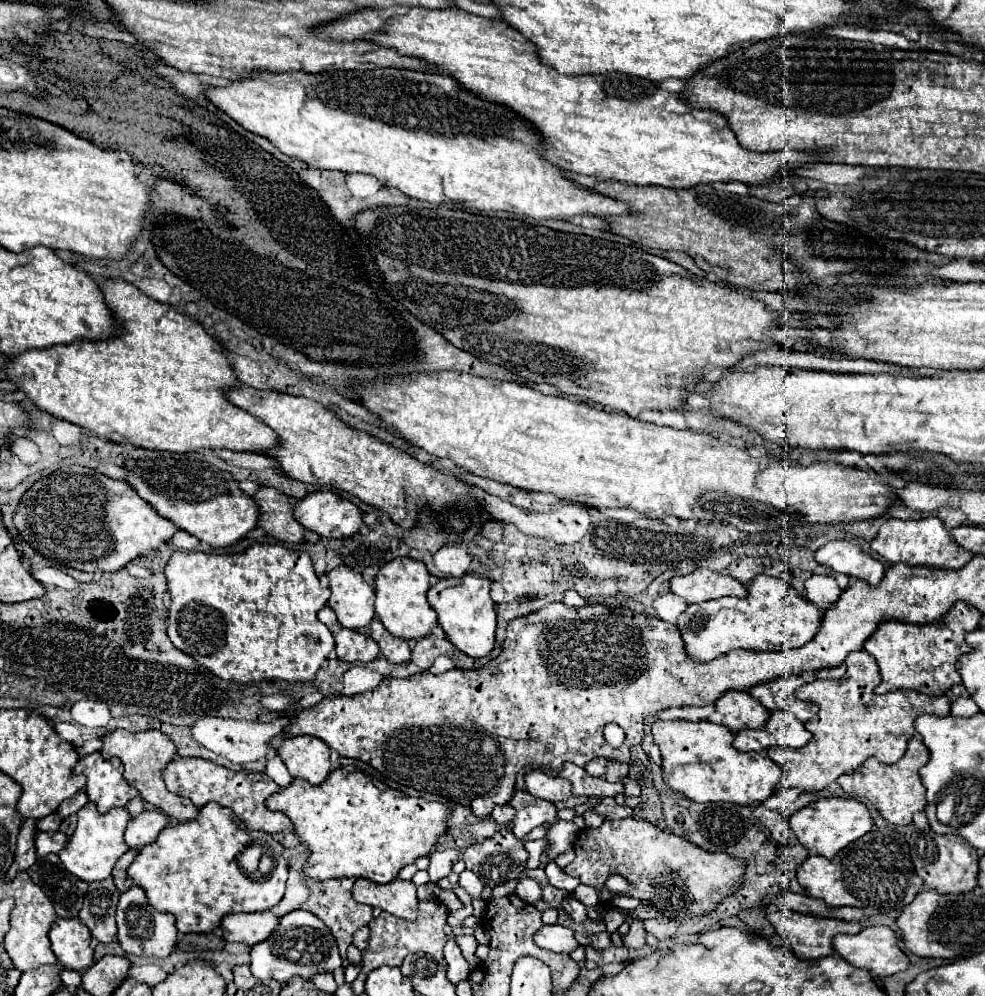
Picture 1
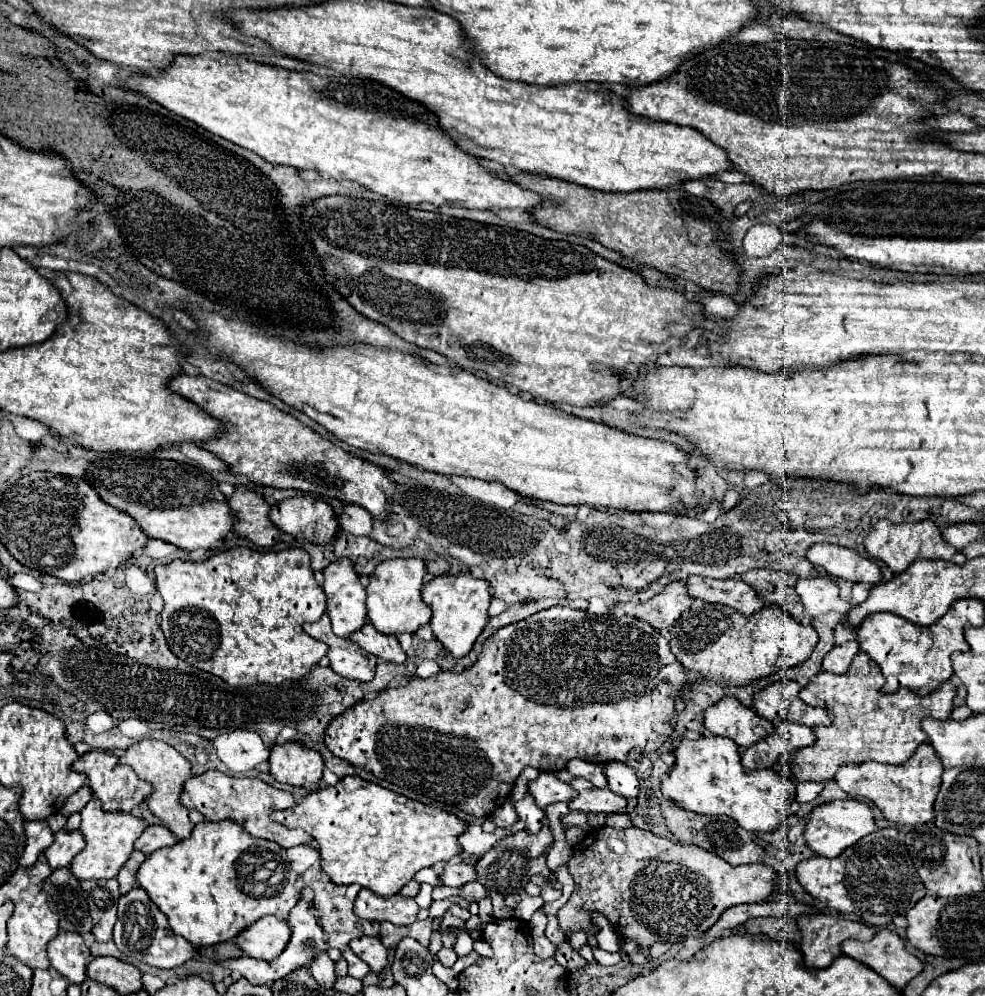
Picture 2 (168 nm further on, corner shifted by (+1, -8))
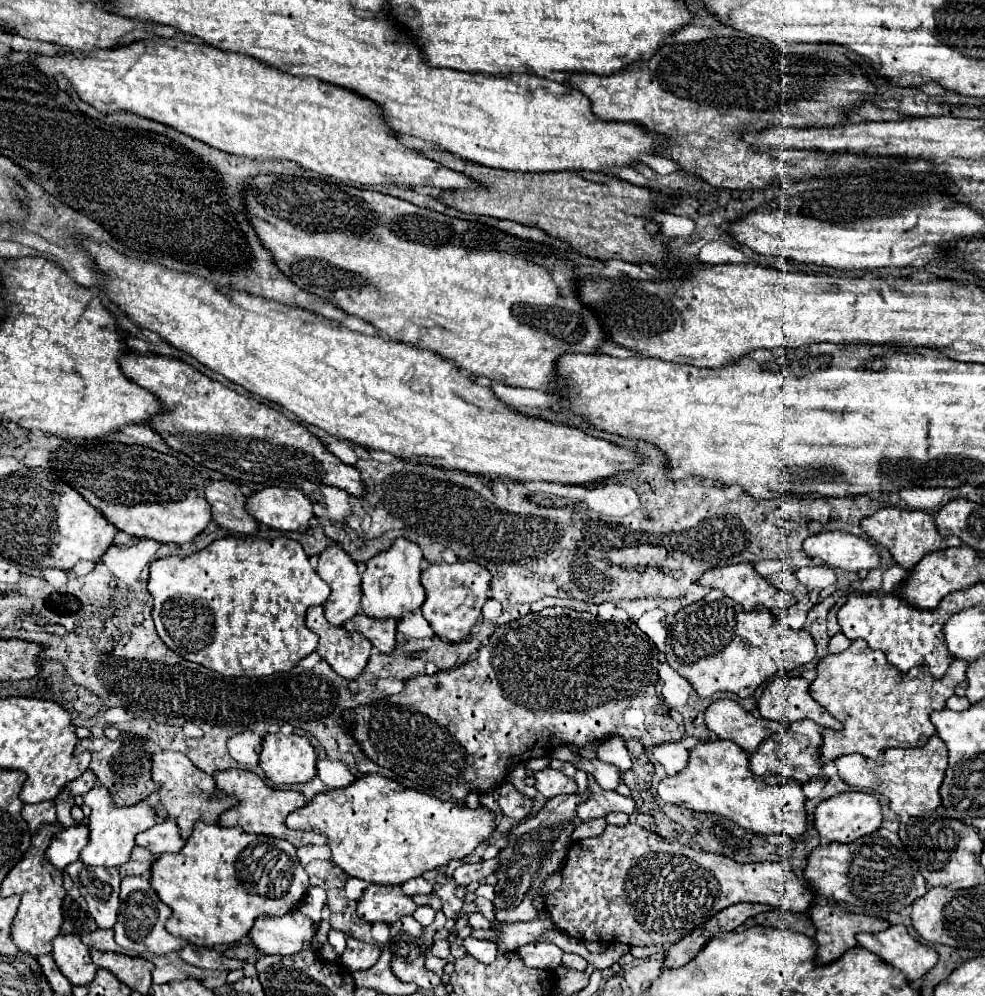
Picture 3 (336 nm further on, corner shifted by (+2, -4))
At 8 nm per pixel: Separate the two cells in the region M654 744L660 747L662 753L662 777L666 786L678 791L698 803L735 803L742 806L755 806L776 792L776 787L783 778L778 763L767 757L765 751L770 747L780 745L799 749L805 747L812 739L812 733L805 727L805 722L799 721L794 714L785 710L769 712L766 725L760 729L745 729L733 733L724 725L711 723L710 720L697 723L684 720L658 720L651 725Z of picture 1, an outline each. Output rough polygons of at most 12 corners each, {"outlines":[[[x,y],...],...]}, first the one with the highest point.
{"outlines":[[[785,710],[766,725],[734,734],[734,749],[765,753],[799,749],[812,739],[805,722]],[[658,720],[666,786],[755,806],[783,778],[710,720]]]}

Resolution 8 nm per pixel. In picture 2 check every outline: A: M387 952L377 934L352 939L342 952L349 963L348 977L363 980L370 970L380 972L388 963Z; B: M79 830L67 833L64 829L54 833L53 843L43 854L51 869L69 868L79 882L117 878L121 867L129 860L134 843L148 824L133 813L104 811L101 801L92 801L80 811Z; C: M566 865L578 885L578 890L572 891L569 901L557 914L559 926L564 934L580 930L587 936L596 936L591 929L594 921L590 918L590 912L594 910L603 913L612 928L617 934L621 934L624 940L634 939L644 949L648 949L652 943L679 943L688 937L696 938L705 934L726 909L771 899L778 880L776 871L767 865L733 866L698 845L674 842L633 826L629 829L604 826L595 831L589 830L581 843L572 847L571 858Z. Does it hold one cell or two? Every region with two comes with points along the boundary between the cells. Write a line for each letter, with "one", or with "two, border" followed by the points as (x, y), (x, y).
A: two, border (348, 947), (360, 958), (370, 969)
B: two, border (79, 830), (85, 844), (72, 858), (68, 867)
C: one

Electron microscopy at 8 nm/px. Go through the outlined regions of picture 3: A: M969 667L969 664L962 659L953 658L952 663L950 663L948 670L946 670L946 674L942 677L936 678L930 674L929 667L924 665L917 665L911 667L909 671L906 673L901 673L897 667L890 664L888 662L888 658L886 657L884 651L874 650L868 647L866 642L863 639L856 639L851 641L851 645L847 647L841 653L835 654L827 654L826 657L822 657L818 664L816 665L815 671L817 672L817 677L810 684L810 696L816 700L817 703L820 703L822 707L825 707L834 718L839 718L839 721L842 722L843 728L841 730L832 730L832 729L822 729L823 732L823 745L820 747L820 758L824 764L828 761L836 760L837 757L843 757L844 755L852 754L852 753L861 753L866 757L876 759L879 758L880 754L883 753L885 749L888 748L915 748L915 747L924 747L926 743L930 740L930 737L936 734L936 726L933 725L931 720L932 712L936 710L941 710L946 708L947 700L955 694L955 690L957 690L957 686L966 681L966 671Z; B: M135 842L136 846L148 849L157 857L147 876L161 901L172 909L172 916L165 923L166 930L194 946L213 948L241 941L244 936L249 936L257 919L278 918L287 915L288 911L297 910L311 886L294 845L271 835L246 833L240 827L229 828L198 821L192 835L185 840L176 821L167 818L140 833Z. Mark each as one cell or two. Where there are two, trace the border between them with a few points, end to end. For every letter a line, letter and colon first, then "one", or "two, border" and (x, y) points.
A: one
B: two, border (185, 840), (177, 852), (163, 852), (157, 858)

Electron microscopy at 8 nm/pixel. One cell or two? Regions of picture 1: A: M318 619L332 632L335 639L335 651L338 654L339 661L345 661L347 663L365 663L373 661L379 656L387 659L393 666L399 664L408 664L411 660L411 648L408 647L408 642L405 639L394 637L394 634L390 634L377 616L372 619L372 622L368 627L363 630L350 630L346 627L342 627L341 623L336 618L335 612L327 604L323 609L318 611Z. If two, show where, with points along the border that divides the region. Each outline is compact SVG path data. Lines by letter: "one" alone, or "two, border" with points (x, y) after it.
A: two, border (359, 631), (367, 634), (377, 644), (380, 655)

